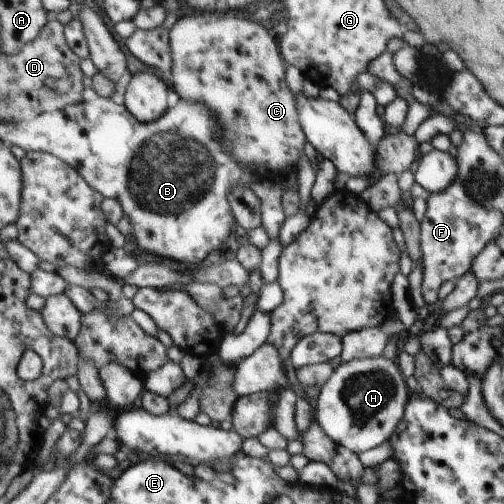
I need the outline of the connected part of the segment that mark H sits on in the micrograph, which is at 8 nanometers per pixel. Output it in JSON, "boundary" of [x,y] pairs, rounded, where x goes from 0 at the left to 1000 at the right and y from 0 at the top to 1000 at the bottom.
{"boundary":[[[752,708],[675,722],[637,770],[629,792],[631,839],[669,879],[708,901],[752,885],[782,861],[798,833],[813,778],[784,718]]]}

